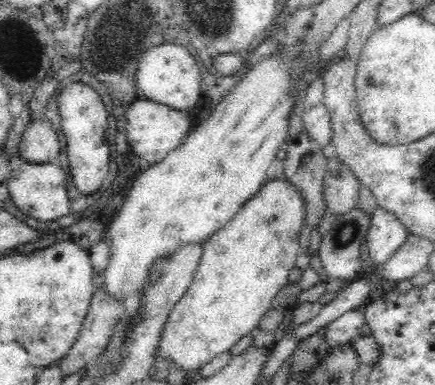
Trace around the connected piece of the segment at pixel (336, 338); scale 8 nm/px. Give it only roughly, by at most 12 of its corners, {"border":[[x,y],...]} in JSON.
{"border":[[365,312],[342,313],[322,329],[324,341],[334,349],[361,334]]}

